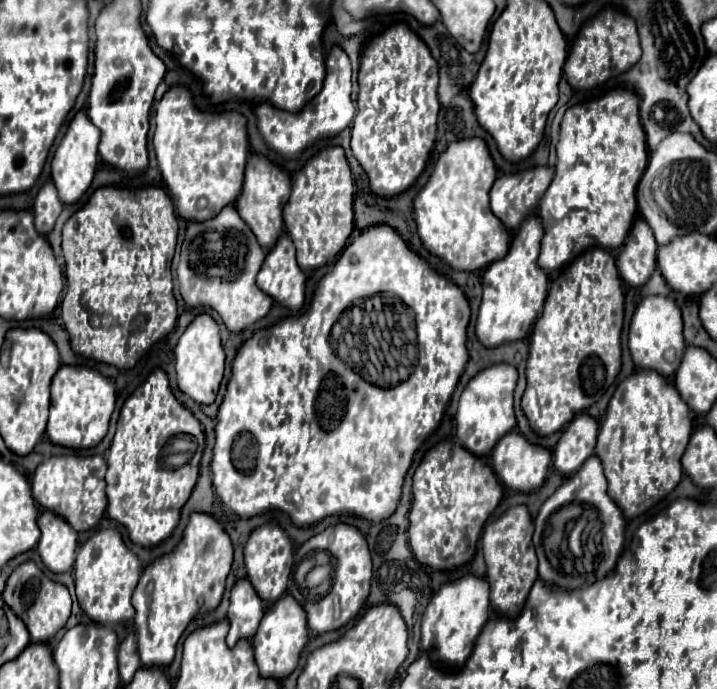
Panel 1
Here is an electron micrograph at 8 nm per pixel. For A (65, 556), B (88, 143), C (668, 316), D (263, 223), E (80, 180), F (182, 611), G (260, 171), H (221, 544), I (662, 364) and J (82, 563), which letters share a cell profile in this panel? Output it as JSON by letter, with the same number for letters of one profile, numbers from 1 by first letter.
{"A":1,"B":2,"C":3,"D":4,"E":2,"F":5,"G":4,"H":5,"I":3,"J":6}

